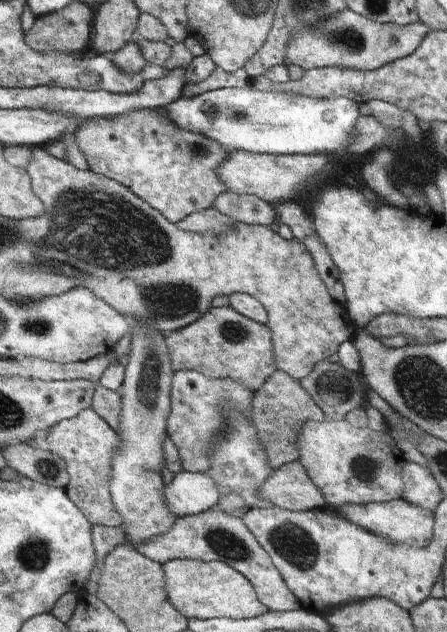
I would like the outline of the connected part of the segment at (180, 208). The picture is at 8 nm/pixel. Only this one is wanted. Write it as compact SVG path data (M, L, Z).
M155 109L122 113L117 120L116 117L90 119L73 135L92 172L123 184L138 198L159 210L171 223L179 223L190 213L212 209L215 198L228 192L228 187L215 175L215 168L225 159L229 150L201 134L189 133L167 123L157 116Z

